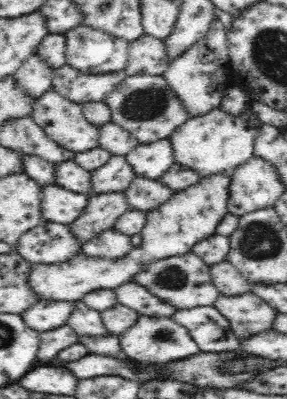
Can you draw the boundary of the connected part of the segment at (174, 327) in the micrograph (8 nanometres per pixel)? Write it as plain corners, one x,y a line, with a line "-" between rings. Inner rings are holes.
139,315
134,326
131,326
120,336
120,346
122,350
138,362
144,365
162,365
167,362
177,361
198,354
201,350
194,340
190,338
190,333
186,332
184,325
176,323
167,316
148,317

